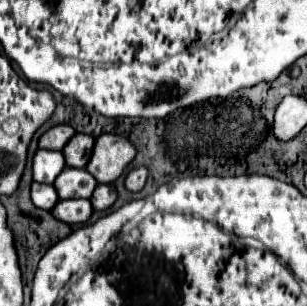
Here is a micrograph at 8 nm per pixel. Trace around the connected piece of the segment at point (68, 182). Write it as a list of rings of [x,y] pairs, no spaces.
[[[67,167],[55,181],[55,189],[61,199],[89,199],[93,195],[93,189],[97,187],[97,181],[93,175],[89,175],[85,169],[73,169]]]

